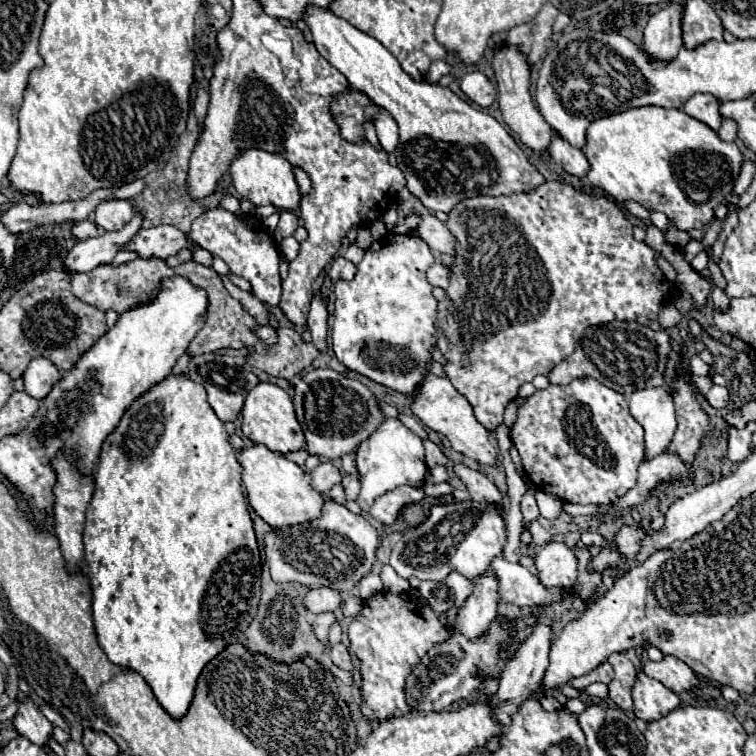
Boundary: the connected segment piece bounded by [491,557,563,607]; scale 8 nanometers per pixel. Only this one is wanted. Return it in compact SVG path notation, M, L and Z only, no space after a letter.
M495 557L491 561L491 571L499 577L499 599L503 603L539 607L563 601L561 589L543 587L539 577L529 573L519 563L509 563L501 557Z

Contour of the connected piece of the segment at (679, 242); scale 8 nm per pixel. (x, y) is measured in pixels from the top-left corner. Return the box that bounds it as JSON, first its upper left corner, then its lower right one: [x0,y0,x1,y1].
[663,223,691,247]

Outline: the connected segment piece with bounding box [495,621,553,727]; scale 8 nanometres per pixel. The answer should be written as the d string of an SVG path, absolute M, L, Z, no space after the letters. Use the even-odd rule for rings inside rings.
M539 621L533 625L533 631L517 645L515 653L505 661L501 679L499 679L499 691L497 691L497 707L495 707L495 719L503 723L505 727L511 725L511 715L517 711L517 707L541 685L541 677L545 673L545 665L549 663L549 647L551 647L553 631L551 625Z

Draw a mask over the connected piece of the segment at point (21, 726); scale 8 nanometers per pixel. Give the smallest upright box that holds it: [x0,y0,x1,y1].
[13,697,53,745]

